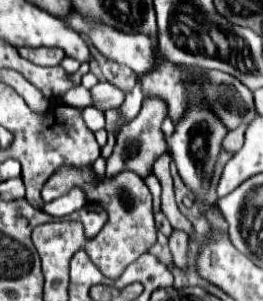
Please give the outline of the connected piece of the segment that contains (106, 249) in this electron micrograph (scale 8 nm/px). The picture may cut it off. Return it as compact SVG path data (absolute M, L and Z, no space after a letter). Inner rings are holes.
M63 165L43 185L41 197L45 203L49 203L75 187L79 187L85 193L87 201L101 205L109 215L109 221L99 231L99 235L93 237L91 241L87 241L87 247L83 247L83 249L87 251L89 259L99 267L99 271L105 277L119 279L121 273L125 271L125 267L129 263L133 263L139 255L147 253L149 247L155 245L155 241L157 241L157 227L153 221L153 209L151 209L151 191L145 185L145 181L133 171L123 171L113 177L97 179L93 169L89 169L89 167Z

